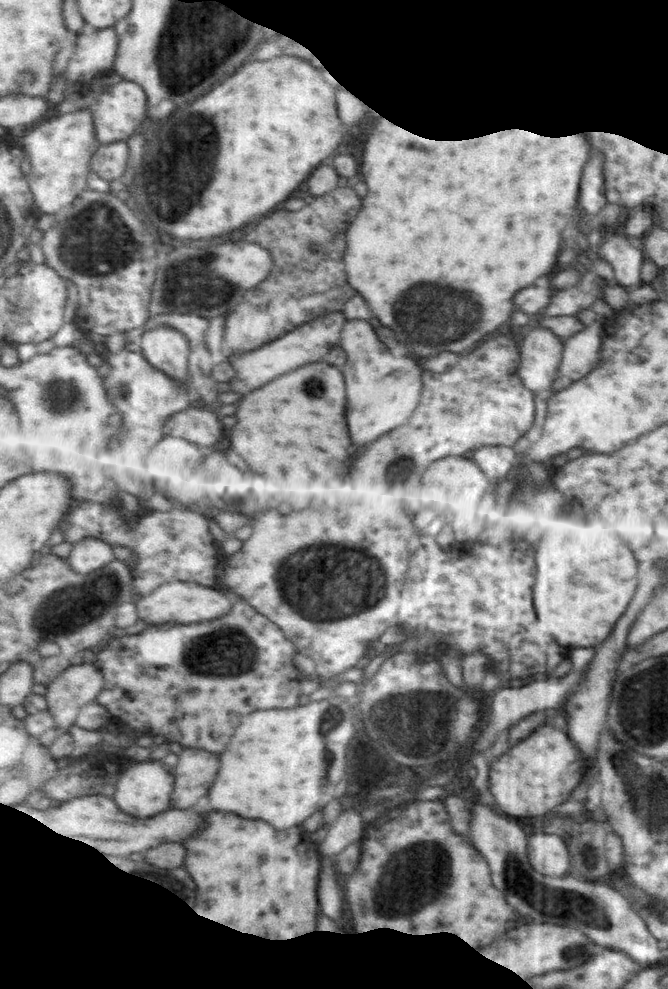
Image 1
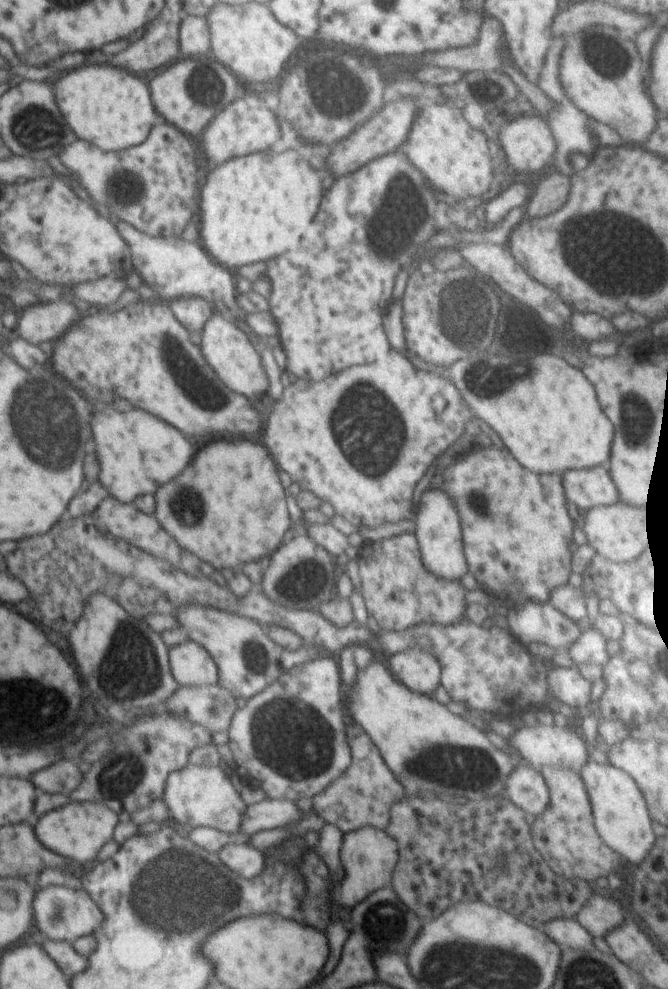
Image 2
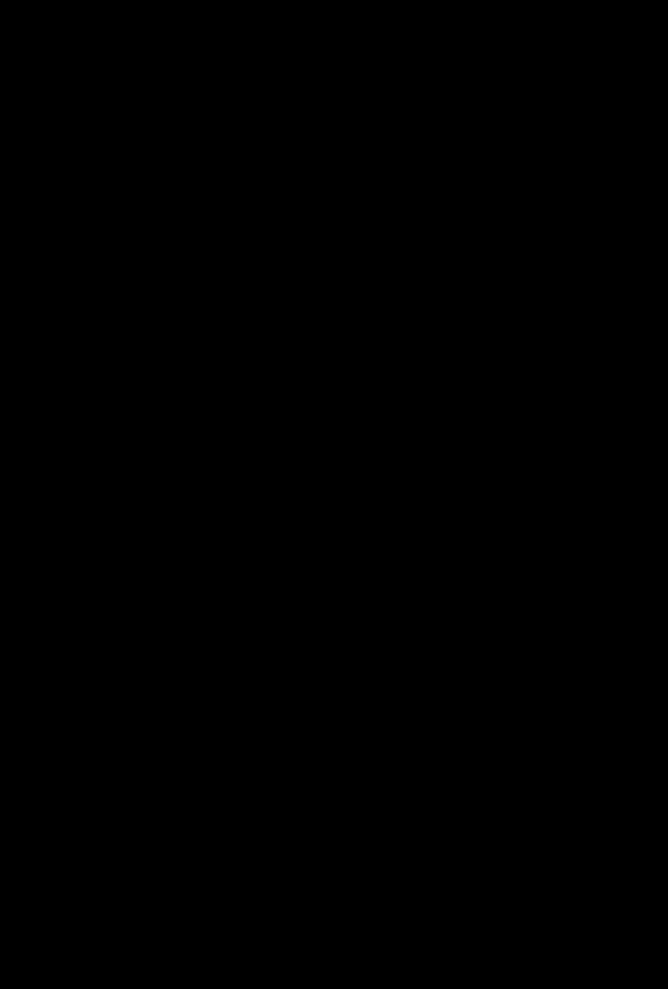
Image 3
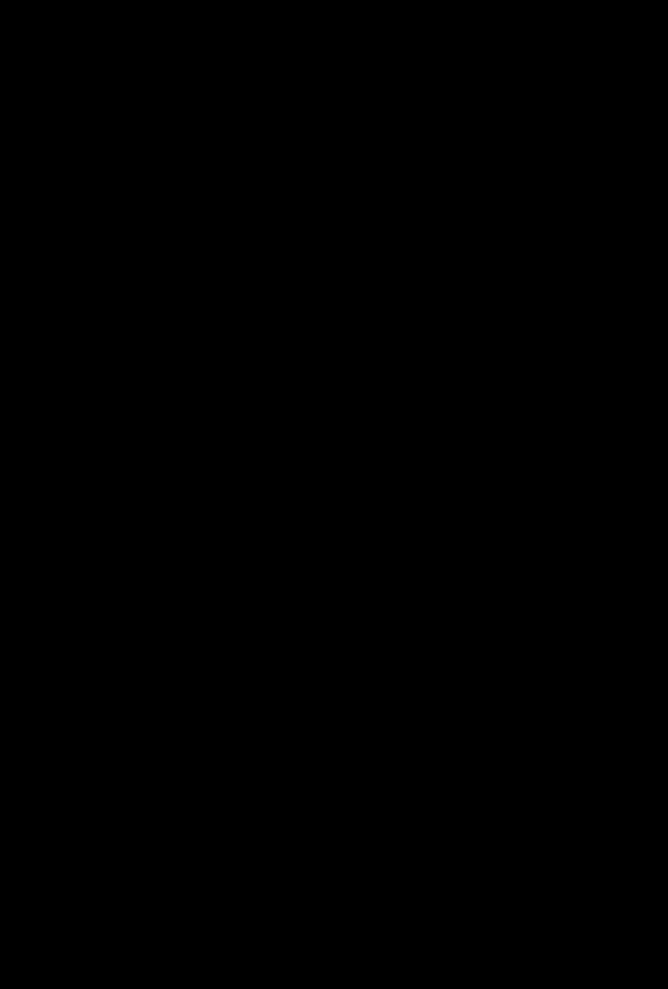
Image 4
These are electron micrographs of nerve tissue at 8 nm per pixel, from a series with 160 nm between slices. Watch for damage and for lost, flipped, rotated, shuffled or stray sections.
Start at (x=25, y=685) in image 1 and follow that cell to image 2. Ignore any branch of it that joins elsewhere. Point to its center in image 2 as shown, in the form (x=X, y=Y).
(x=567, y=685)

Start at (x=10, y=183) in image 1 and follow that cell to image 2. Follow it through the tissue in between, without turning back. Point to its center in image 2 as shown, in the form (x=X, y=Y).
(x=160, y=895)

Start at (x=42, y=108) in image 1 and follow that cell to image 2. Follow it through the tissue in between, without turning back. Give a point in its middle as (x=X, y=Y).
(x=64, y=916)

